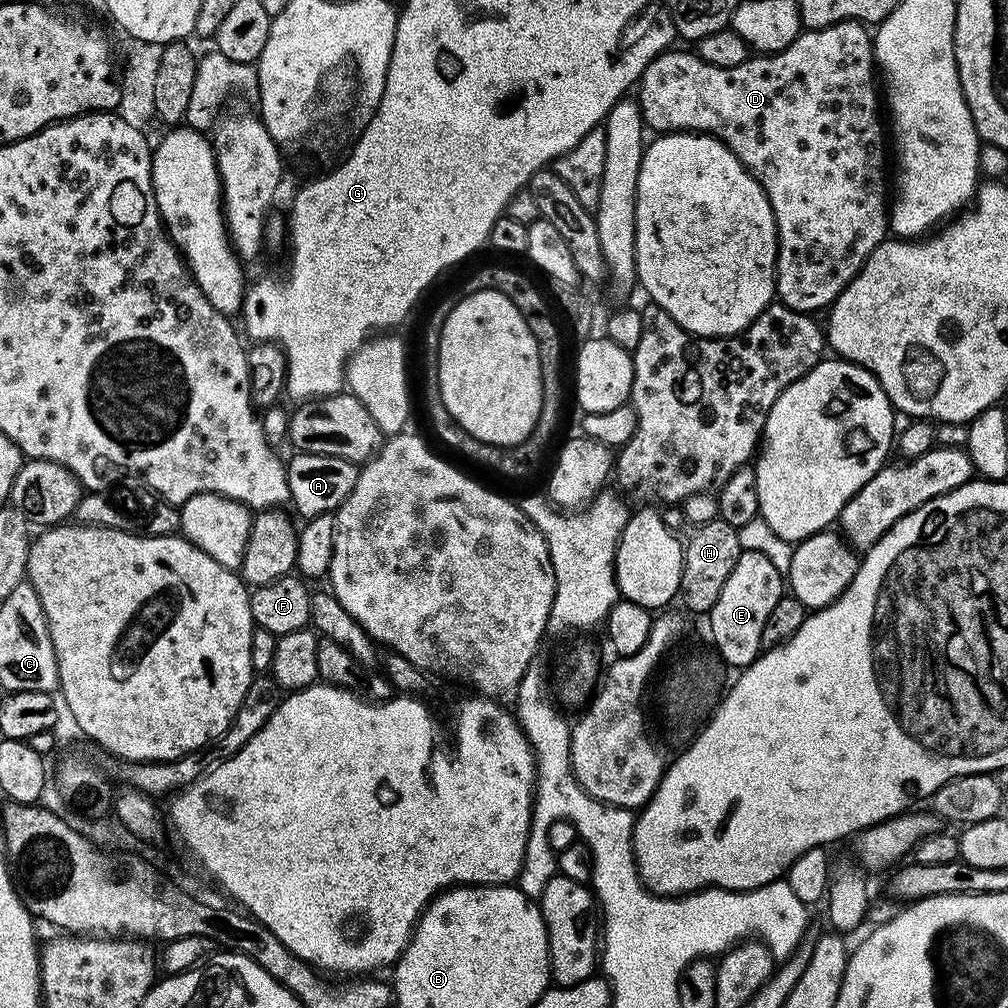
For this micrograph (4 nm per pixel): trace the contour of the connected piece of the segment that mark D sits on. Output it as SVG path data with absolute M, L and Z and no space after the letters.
M843 20L840 24L831 24L828 28L813 28L811 30L801 31L800 37L794 42L790 42L790 46L781 52L771 54L756 54L746 62L742 62L742 66L734 66L733 68L723 68L722 66L714 66L710 62L706 62L695 51L676 52L677 50L669 50L661 52L660 55L653 58L650 65L650 77L652 76L652 116L650 112L650 124L656 130L671 130L673 132L699 132L709 136L717 136L725 146L736 155L744 164L744 169L762 186L762 190L767 193L770 206L774 210L774 218L776 219L776 296L779 303L789 305L796 309L797 312L806 312L816 314L819 308L827 309L833 300L838 299L841 290L852 281L862 270L862 266L866 262L866 258L870 258L870 254L883 244L890 232L890 172L884 169L884 140L886 144L886 120L880 117L880 108L882 112L882 96L876 93L876 84L878 88L878 65L876 62L876 50L874 47L874 36L865 25L855 20Z

